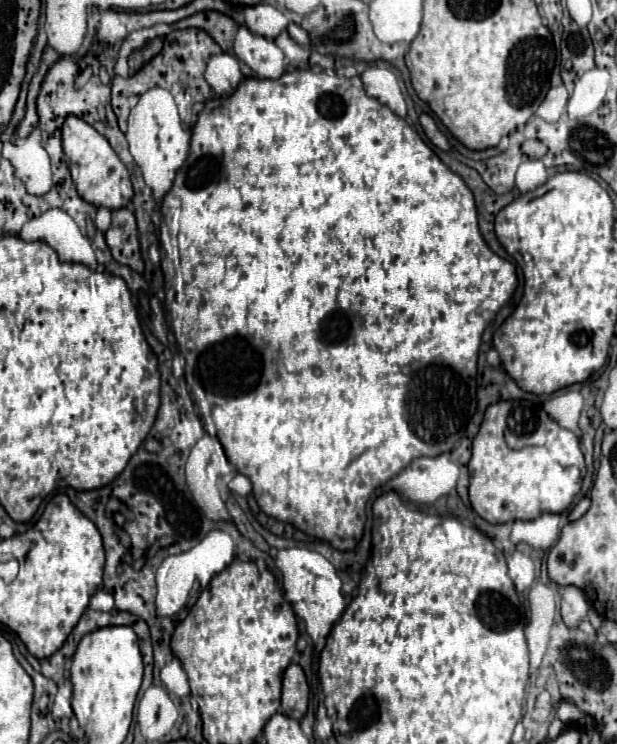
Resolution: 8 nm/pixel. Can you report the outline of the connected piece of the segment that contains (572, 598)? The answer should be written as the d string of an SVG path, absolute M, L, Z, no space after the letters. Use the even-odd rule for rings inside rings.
M566 586L562 590L562 610L560 612L562 612L562 620L568 628L578 628L580 620L588 614L588 610L590 610L590 604L578 588Z

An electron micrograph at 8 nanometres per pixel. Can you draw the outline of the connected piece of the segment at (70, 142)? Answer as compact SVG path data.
M68 116L62 128L62 144L64 144L64 154L68 156L68 168L72 172L72 180L78 188L80 198L84 198L96 208L108 208L108 210L124 208L132 200L134 192L132 192L130 174L100 132L96 132L84 120L76 116Z

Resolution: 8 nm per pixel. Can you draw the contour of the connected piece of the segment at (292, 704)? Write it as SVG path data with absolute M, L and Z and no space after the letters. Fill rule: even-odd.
M290 664L284 672L282 682L282 704L280 712L288 714L290 718L302 720L308 708L308 682L298 664Z

